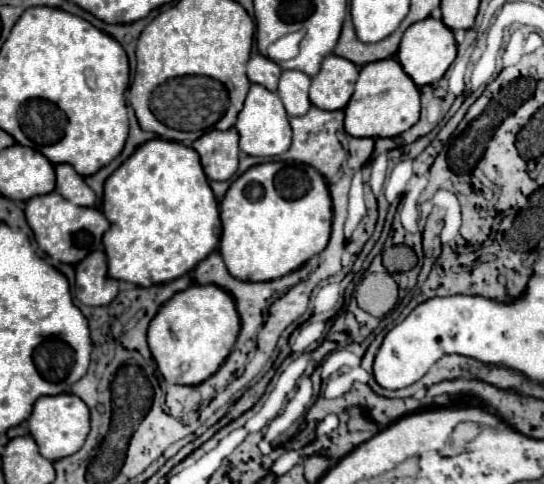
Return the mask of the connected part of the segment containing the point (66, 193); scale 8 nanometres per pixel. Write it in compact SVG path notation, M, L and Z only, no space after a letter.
M55 165L55 173L57 173L57 193L63 195L67 201L73 201L75 205L83 205L83 207L93 207L95 203L95 193L91 191L91 187L87 187L87 183L83 181L83 177L71 167L71 165Z

